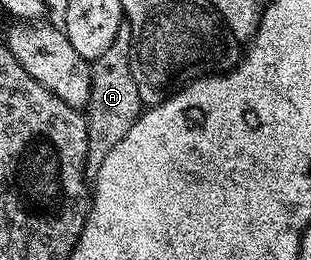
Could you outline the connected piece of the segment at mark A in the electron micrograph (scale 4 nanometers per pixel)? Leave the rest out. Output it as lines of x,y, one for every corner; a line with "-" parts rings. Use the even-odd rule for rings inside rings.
125,25
118,29
110,49
97,59
91,60
92,76
90,77
90,97
86,108
86,133
88,134
88,178
94,181
98,177
98,169
102,169
102,161
130,133
134,121
142,114
142,104
138,97
138,85
134,85
134,73
130,69
132,56
132,38
130,29

